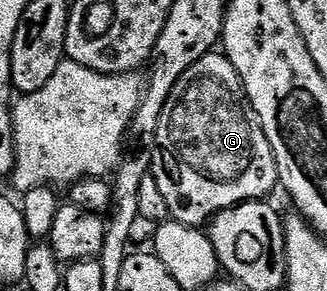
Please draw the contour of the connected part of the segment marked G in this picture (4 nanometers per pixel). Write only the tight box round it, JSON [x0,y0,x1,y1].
[161,51,280,226]

